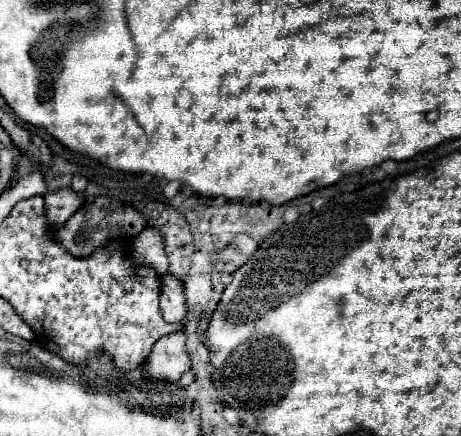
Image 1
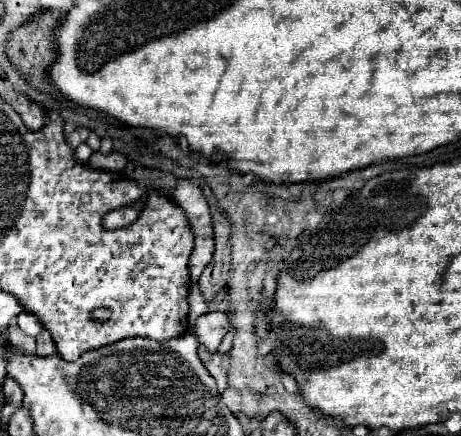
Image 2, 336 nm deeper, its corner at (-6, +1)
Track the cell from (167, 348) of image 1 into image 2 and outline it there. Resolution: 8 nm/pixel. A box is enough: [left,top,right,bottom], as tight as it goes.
[193,310,229,352]

